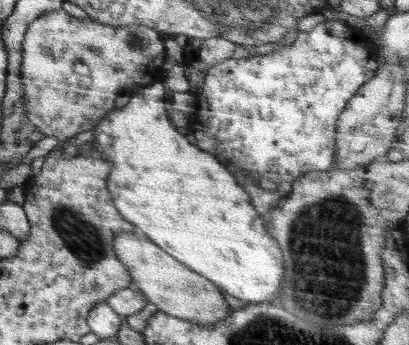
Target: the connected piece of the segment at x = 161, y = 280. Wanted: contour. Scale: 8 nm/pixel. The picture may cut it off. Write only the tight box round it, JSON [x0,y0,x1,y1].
[113,233,233,327]

